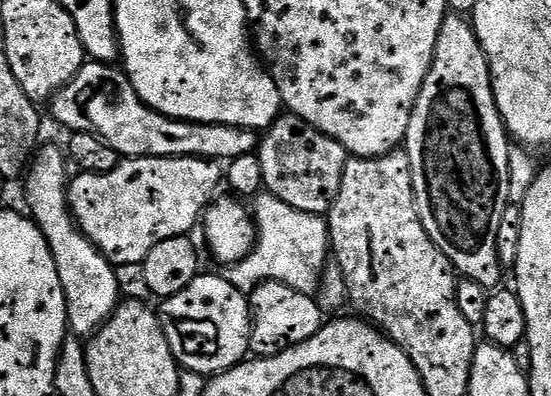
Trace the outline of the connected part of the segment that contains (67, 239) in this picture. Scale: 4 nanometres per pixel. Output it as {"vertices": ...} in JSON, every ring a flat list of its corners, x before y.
{"vertices":[[45,145,34,154,25,173,26,212,41,231,41,235,45,235,49,251,53,251,53,263,57,263,57,276,61,278,61,291,65,291,70,332,80,339,87,339,111,318,111,312,120,303,119,277,115,274,118,272,107,256,81,232,79,222,71,215,71,206,67,204,69,161,64,150,60,146,59,150,55,145]]}

